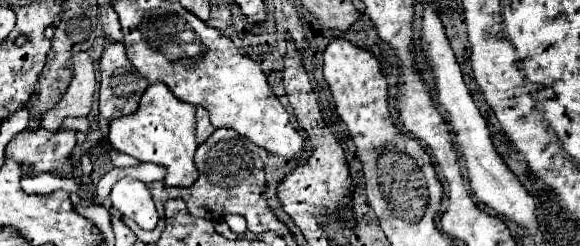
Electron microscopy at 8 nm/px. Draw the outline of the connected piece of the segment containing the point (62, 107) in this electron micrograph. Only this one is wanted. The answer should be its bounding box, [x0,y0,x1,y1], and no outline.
[42,53,96,133]

